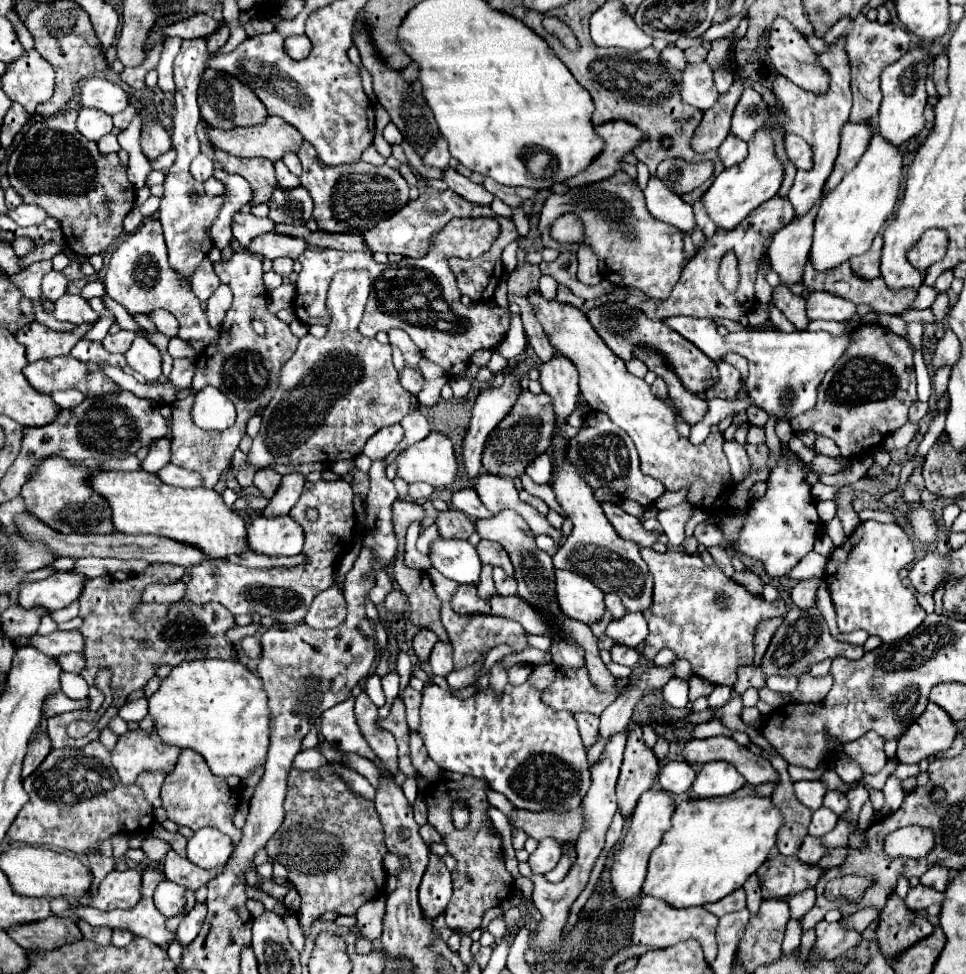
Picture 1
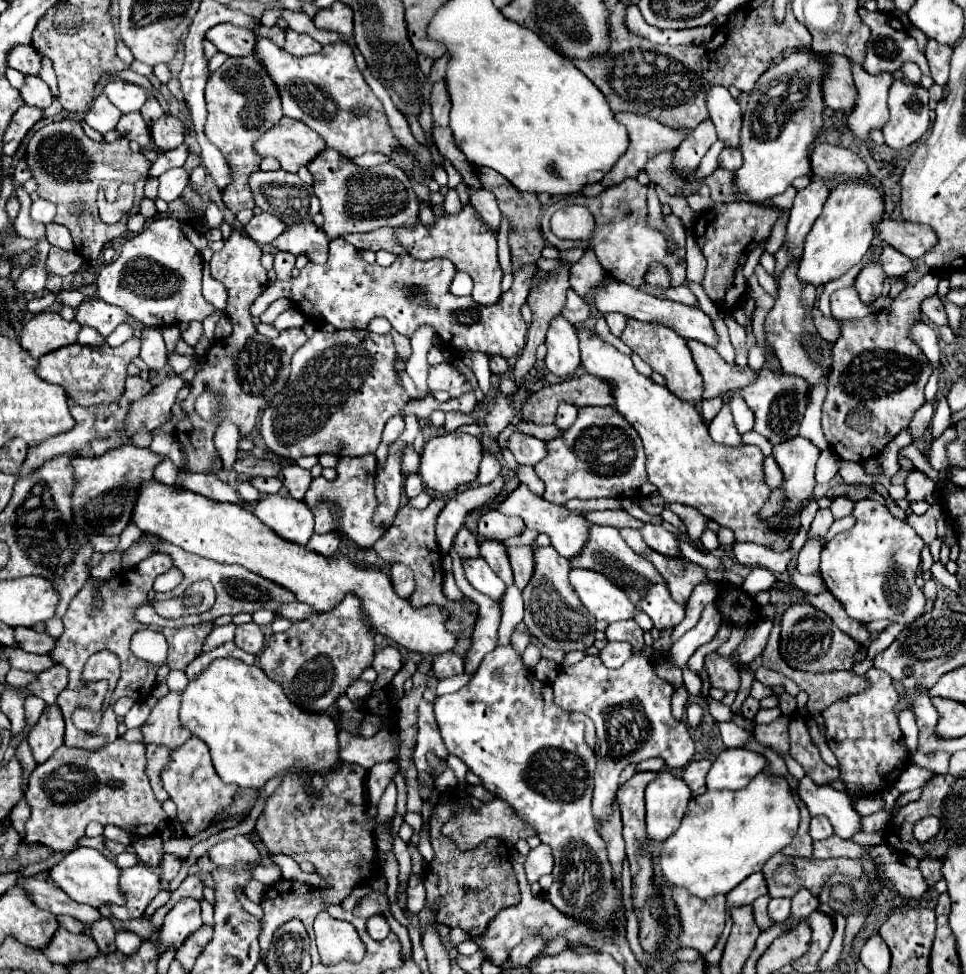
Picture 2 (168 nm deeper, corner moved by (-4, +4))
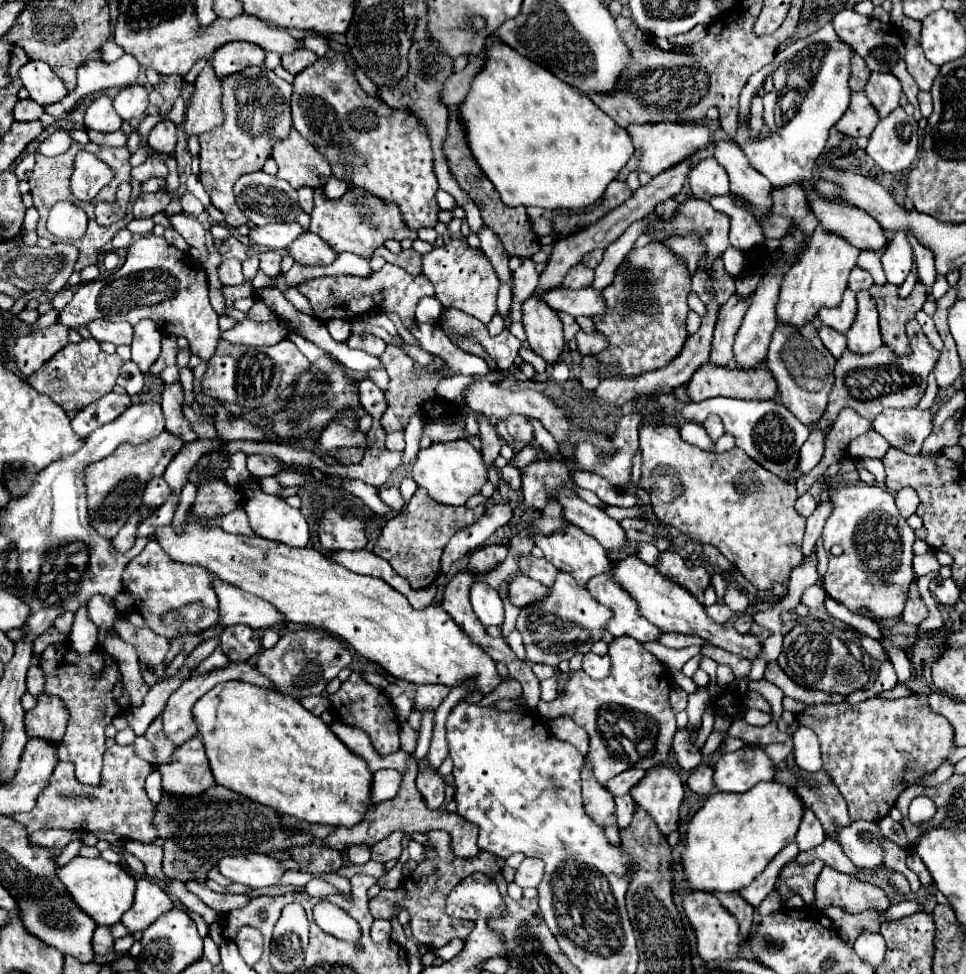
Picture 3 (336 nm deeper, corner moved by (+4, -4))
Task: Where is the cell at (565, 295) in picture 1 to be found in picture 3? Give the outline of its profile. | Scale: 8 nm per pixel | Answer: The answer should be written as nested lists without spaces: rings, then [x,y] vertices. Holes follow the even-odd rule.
[[[560,312],[558,318],[560,318],[562,324],[564,324],[564,340],[570,342],[570,340],[576,336],[576,332],[580,330],[580,326],[576,324],[576,320],[574,320],[572,316],[568,316],[568,314],[564,314],[564,312]]]

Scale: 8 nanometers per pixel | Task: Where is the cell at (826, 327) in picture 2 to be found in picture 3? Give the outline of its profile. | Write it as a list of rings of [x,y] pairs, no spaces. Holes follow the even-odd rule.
[[[828,326],[820,328],[820,338],[822,338],[824,346],[830,350],[830,354],[834,358],[840,358],[842,352],[846,350],[846,336],[836,332],[836,330],[832,330],[832,328],[828,328]]]

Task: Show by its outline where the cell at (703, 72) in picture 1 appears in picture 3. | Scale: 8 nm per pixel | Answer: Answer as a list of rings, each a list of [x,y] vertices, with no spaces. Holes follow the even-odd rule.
[[[730,140],[716,142],[714,158],[726,168],[730,176],[730,194],[740,196],[740,200],[748,200],[756,212],[764,212],[768,204],[772,204],[772,186],[768,184],[766,176],[760,176],[750,164],[744,152]]]

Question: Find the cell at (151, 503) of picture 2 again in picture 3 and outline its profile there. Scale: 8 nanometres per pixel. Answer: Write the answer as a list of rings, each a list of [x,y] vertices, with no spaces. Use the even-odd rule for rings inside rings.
[[[188,522],[182,534],[176,534],[172,526],[158,528],[156,540],[172,560],[212,570],[228,584],[268,600],[278,612],[284,612],[288,622],[324,628],[344,638],[392,678],[418,686],[444,684],[448,688],[472,682],[468,692],[480,692],[482,696],[492,694],[502,684],[494,660],[438,604],[412,610],[408,600],[384,580],[360,576],[332,564],[318,550],[288,548],[260,536],[234,536],[222,528],[206,530],[198,522]]]

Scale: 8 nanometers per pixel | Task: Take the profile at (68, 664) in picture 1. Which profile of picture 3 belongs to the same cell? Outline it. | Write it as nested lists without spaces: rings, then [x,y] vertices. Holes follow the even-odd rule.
[[[30,666],[28,678],[26,678],[26,689],[33,696],[38,697],[44,691],[45,678],[40,666]]]

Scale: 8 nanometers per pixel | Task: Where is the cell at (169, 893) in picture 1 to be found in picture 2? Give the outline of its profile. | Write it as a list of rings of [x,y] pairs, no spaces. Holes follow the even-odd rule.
[[[182,898],[172,906],[172,910],[164,918],[164,926],[160,930],[160,942],[164,946],[178,948],[188,934],[202,926],[200,918],[200,902],[196,898]]]

